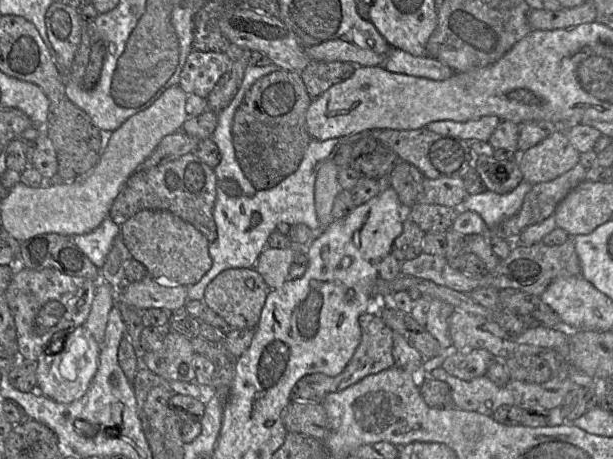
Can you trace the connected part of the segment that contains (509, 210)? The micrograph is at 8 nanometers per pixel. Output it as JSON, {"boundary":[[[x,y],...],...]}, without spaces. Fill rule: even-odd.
{"boundary":[[[522,180],[510,193],[497,194],[490,190],[477,195],[467,195],[461,210],[478,213],[489,229],[497,228],[502,222],[516,214],[533,184]]]}

